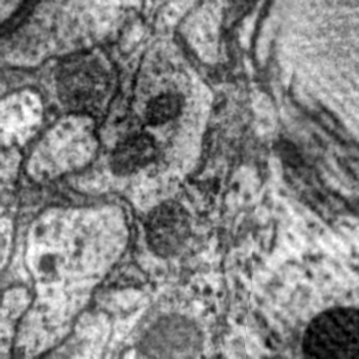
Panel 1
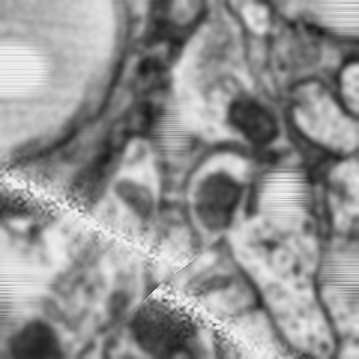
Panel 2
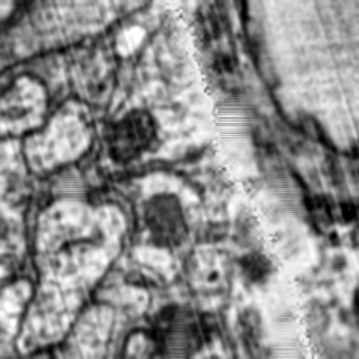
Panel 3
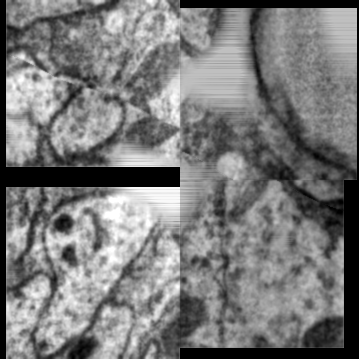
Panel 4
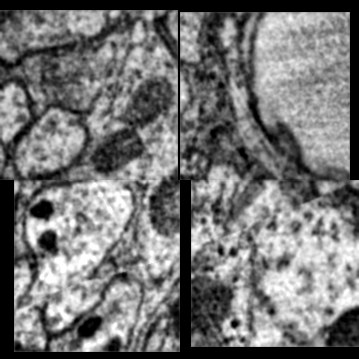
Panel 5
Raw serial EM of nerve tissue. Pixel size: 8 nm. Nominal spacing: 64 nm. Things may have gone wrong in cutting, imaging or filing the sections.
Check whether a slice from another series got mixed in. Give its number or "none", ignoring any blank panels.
none

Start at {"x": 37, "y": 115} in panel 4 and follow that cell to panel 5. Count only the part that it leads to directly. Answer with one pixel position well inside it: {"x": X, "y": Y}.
{"x": 3, "y": 113}

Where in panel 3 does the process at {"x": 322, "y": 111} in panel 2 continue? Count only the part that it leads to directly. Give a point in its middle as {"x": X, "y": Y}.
{"x": 68, "y": 137}

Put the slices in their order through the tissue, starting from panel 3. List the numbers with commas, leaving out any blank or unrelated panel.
3, 2, 1, 5, 4

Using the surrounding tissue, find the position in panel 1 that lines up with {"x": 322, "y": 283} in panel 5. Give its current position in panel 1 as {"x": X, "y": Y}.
{"x": 297, "y": 280}

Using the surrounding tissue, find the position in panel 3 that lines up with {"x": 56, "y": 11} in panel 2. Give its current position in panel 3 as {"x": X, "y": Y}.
{"x": 322, "y": 7}

